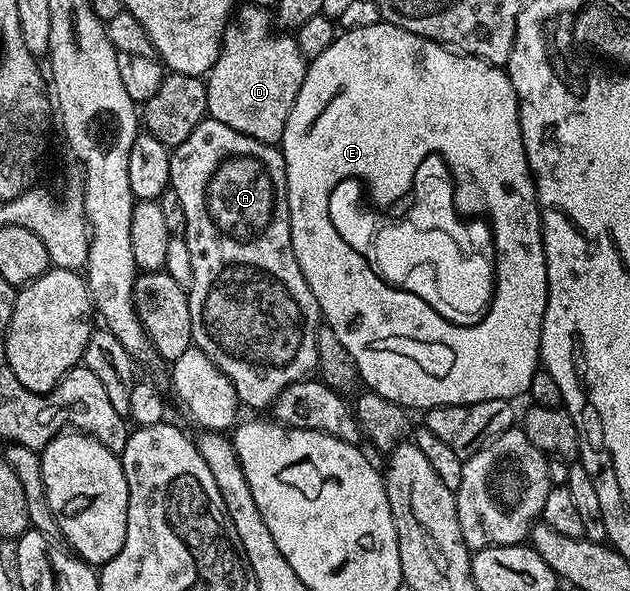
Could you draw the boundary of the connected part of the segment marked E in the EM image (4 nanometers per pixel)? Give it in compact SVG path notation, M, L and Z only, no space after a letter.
M384 20L371 24L371 28L355 28L338 33L331 48L312 59L305 67L305 79L299 88L299 96L295 96L295 104L291 108L291 116L287 116L287 128L283 128L283 136L279 149L285 157L285 191L289 205L289 219L291 220L291 244L295 248L295 260L299 260L299 268L303 268L303 280L307 280L307 288L315 292L315 300L321 309L324 325L339 336L343 348L351 352L355 364L361 373L361 381L372 393L383 396L395 404L406 408L414 406L418 412L424 412L436 406L462 406L475 404L483 400L517 400L517 397L528 395L529 385L539 369L541 362L541 329L543 316L547 308L549 285L547 284L547 264L545 263L545 249L541 239L541 212L537 208L537 187L533 184L533 173L529 171L529 161L523 148L523 136L519 124L519 108L517 107L517 93L511 84L508 73L500 66L492 66L482 58L473 58L469 54L454 52L450 47L432 42L429 38L419 36L415 32L407 32L395 24Z

